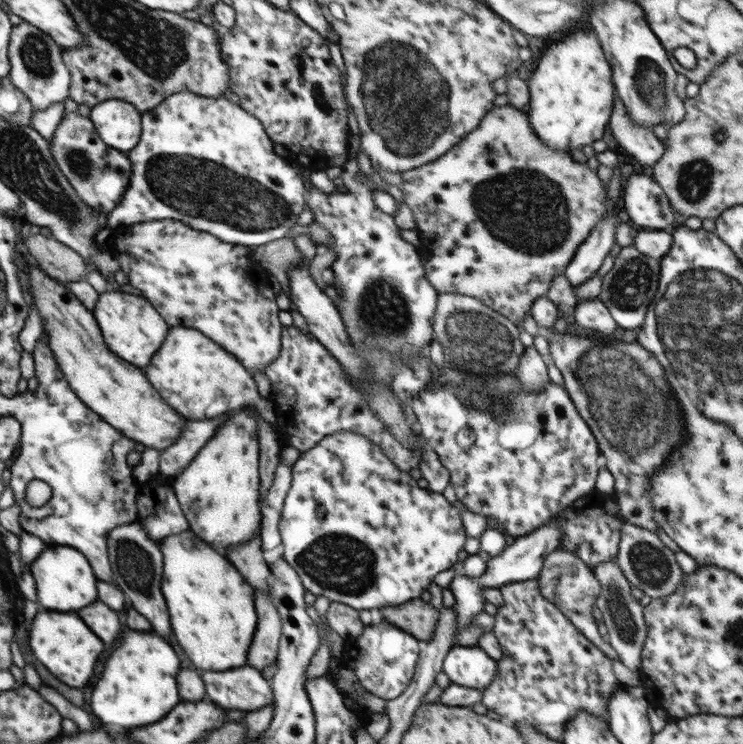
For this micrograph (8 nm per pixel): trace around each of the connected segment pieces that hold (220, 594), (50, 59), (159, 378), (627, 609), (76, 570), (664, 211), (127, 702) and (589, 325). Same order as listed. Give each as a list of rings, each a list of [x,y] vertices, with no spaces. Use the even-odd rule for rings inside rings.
[[[191,529],[185,533],[171,534],[159,542],[163,554],[163,575],[161,578],[162,592],[170,612],[170,624],[176,640],[188,654],[188,658],[200,670],[231,670],[246,665],[250,642],[257,629],[258,617],[255,609],[255,592],[238,574],[226,556],[212,550],[212,546],[200,540]]]
[[[23,21],[12,26],[7,54],[12,72],[8,74],[8,78],[29,98],[34,109],[44,110],[51,104],[64,102],[69,97],[71,74],[61,57],[61,52],[62,48],[51,36],[29,22]]]
[[[170,327],[166,342],[144,368],[149,383],[186,420],[206,420],[228,410],[252,406],[270,424],[277,422],[275,404],[260,396],[256,381],[240,361],[199,330]]]
[[[616,558],[599,562],[593,569],[595,577],[600,583],[600,592],[596,597],[596,606],[602,612],[603,624],[608,629],[606,639],[616,651],[619,661],[631,671],[640,673],[642,667],[641,652],[647,638],[647,624],[643,617],[643,606],[640,601],[632,597],[631,582],[624,576]]]
[[[46,546],[31,564],[30,571],[36,581],[38,604],[46,610],[78,610],[98,600],[96,576],[88,560],[71,546]]]
[[[642,173],[628,176],[621,208],[627,221],[638,229],[662,230],[673,234],[675,211],[663,188],[652,176]]]
[[[126,630],[122,644],[110,654],[104,672],[92,690],[92,714],[104,724],[108,722],[122,728],[158,722],[180,702],[178,684],[174,680],[178,676],[178,670],[180,660],[176,656],[176,650],[162,636],[152,632]]]
[[[599,298],[592,300],[579,299],[572,315],[578,326],[586,330],[600,332],[603,335],[610,335],[618,328],[610,311]]]

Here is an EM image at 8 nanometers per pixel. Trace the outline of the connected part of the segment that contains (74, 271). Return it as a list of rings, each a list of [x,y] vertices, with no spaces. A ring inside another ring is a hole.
[[[40,233],[30,234],[24,240],[28,251],[38,262],[38,266],[50,277],[65,284],[81,280],[89,269],[87,262],[82,260],[78,252],[68,246],[48,238]]]

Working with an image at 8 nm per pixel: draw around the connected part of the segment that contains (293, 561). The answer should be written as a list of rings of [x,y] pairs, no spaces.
[[[340,431],[326,435],[314,448],[300,453],[298,460],[292,466],[291,487],[285,496],[279,531],[284,548],[283,558],[296,570],[305,589],[315,596],[324,596],[328,600],[341,602],[356,610],[380,609],[418,599],[422,592],[428,589],[438,572],[452,568],[458,560],[458,552],[462,550],[468,537],[459,510],[451,505],[442,493],[421,488],[416,481],[411,475],[394,466],[390,458],[383,453],[381,446],[375,445],[369,438],[354,431]]]

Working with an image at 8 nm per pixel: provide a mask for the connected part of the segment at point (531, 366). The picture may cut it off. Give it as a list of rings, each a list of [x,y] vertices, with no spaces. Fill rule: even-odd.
[[[534,346],[526,347],[521,354],[514,373],[525,388],[529,388],[529,390],[533,390],[534,393],[538,393],[539,390],[542,390],[551,382],[546,366],[542,356],[536,351]]]

